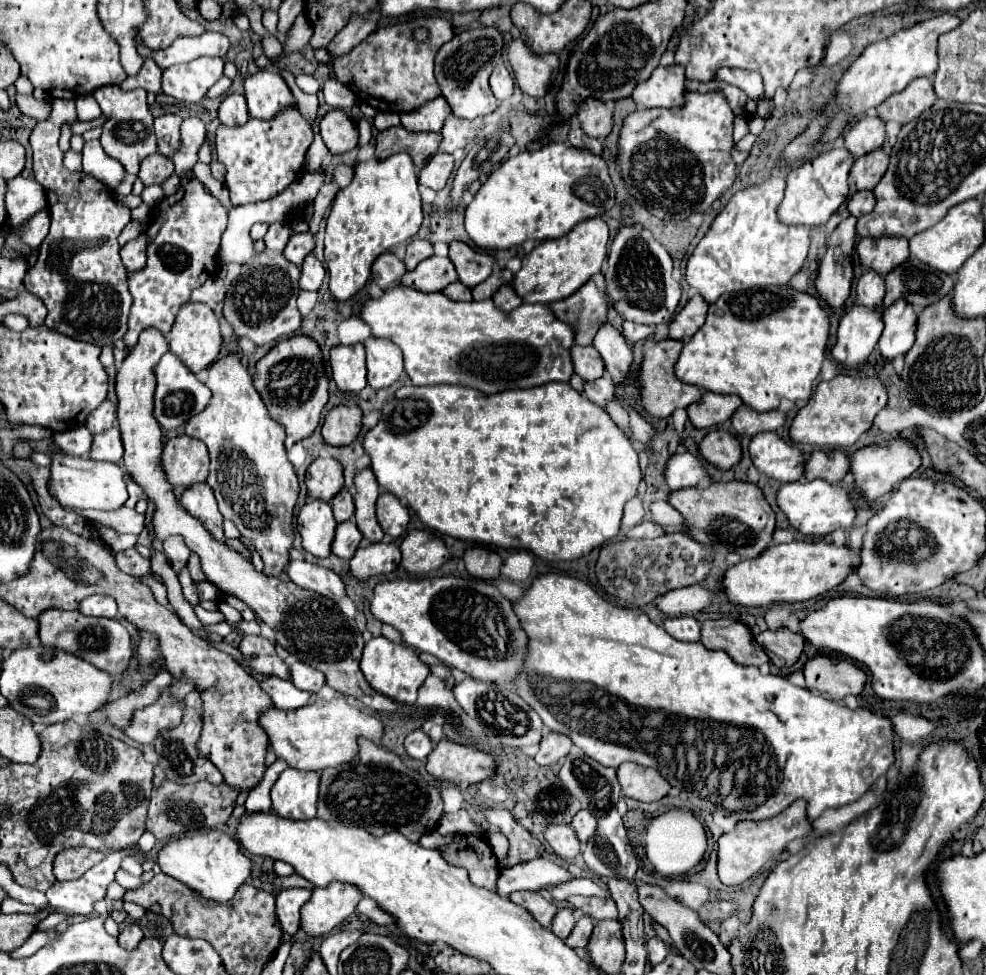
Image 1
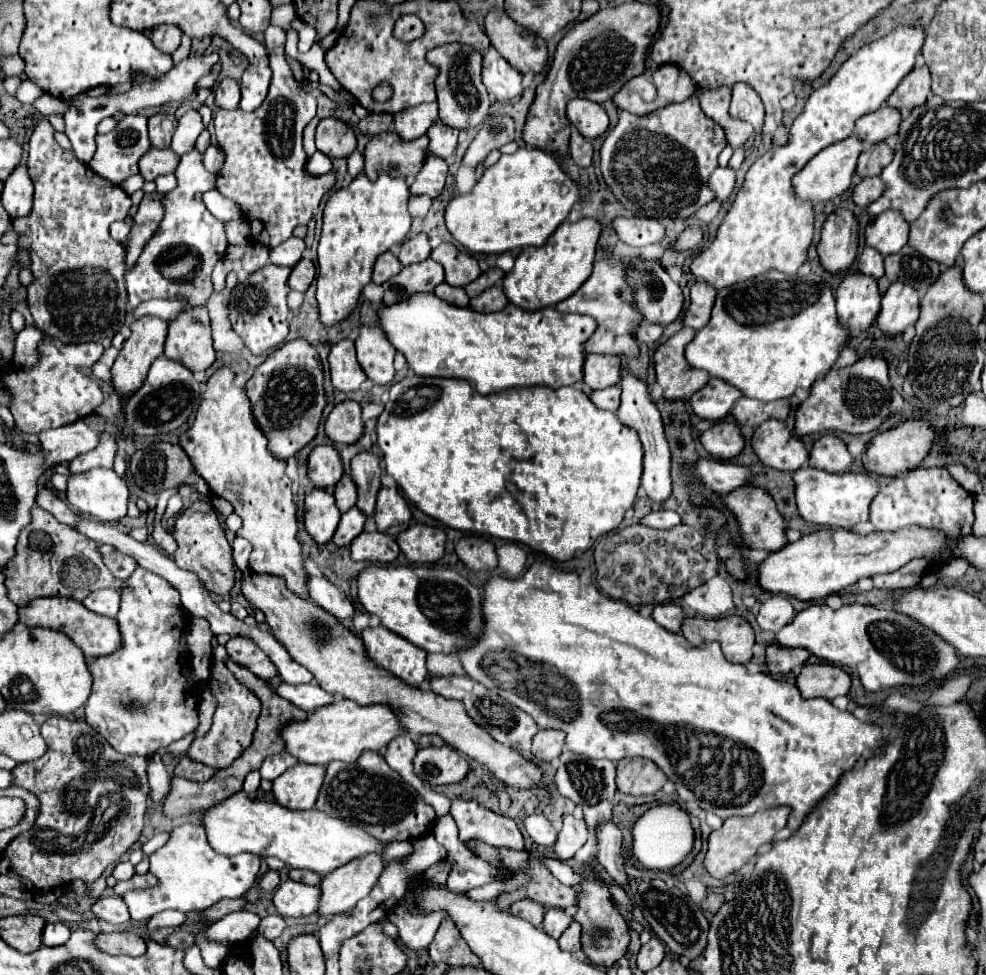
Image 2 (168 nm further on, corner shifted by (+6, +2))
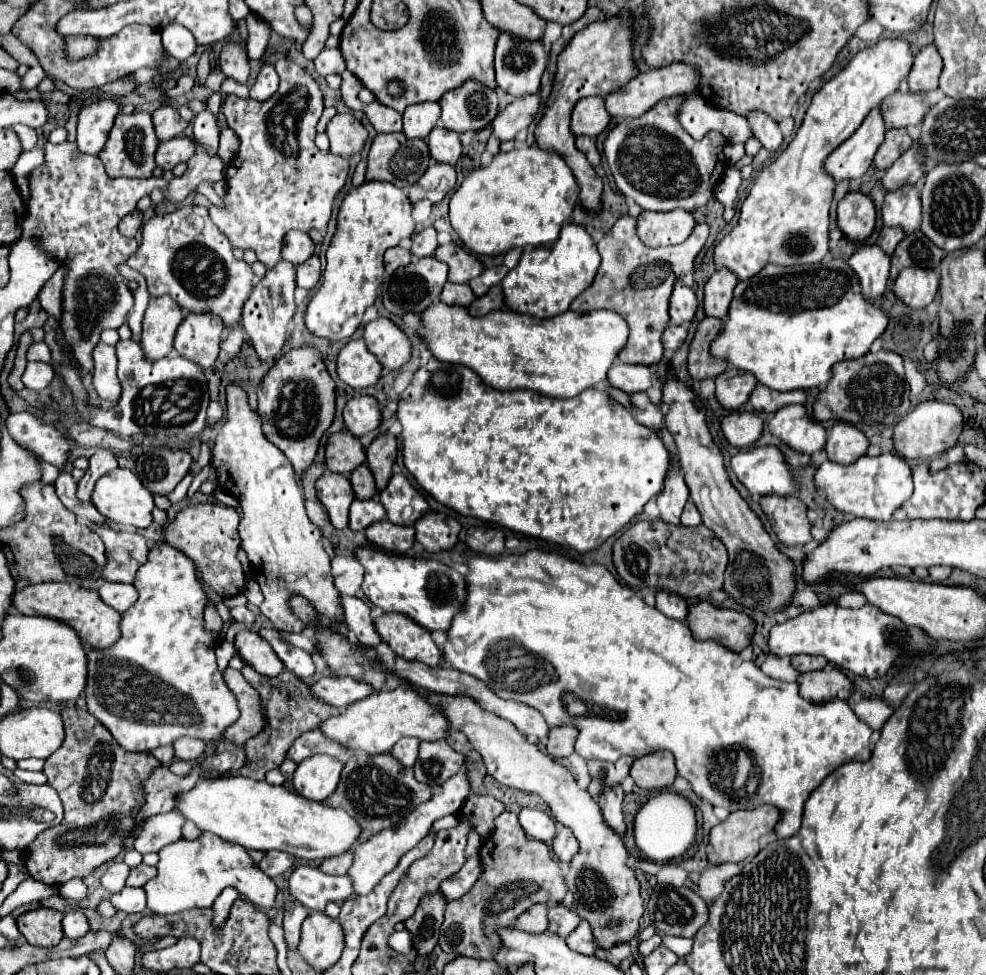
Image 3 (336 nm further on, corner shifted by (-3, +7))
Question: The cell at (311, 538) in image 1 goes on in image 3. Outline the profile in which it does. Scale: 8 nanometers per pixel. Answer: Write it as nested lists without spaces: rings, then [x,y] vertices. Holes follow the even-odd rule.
[[[325,472],[317,482],[317,498],[321,500],[321,504],[327,508],[329,520],[337,530],[343,530],[347,526],[347,514],[349,514],[349,506],[355,498],[351,482],[347,476],[343,474],[333,474],[333,472]]]

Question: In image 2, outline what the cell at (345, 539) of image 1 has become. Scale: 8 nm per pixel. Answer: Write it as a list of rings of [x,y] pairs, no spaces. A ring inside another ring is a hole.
[[[352,507],[350,511],[342,513],[342,519],[340,519],[340,525],[332,537],[332,541],[336,545],[350,545],[354,537],[358,537],[364,529],[364,523],[366,523],[366,515],[358,509],[358,507]]]

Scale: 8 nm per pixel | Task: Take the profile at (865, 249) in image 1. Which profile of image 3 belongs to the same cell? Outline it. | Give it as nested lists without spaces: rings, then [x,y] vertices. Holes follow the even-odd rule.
[[[907,184],[885,196],[881,208],[883,226],[899,226],[907,236],[921,226],[921,200],[915,186]]]

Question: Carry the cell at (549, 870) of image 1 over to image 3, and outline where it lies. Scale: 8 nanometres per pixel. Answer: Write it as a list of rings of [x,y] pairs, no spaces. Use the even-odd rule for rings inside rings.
[[[479,854],[469,856],[457,874],[453,874],[451,878],[441,882],[441,892],[445,894],[447,900],[457,900],[473,888],[473,884],[479,880],[481,872],[483,872],[483,864],[481,864]]]

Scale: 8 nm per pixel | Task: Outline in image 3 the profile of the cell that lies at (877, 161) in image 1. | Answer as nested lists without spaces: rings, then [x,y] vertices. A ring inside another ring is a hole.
[[[899,128],[899,130],[887,130],[885,134],[885,140],[883,144],[879,146],[877,154],[875,154],[875,168],[879,170],[887,170],[907,148],[911,146],[911,138],[907,134],[905,128]]]

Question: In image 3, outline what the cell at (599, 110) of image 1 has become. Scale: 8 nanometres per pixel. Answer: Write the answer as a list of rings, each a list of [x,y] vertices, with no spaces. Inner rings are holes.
[[[581,98],[571,116],[571,130],[575,136],[599,136],[611,124],[611,114],[605,110],[603,98]]]

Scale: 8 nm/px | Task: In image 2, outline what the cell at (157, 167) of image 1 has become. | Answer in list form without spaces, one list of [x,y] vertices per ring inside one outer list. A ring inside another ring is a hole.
[[[150,149],[142,159],[140,159],[140,173],[144,175],[164,175],[164,173],[174,173],[178,167],[180,157],[172,149]]]

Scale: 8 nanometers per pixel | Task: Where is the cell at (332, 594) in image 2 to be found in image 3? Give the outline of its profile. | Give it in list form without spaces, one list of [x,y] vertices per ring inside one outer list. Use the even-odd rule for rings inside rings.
[[[341,594],[341,606],[345,610],[345,622],[347,622],[349,630],[353,630],[357,634],[359,642],[369,648],[377,646],[381,642],[381,638],[369,616],[369,606],[361,598],[347,596],[347,594]]]

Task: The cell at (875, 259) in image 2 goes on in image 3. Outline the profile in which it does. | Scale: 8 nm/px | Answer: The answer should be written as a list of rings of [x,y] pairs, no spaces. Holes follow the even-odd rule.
[[[883,228],[879,238],[877,238],[877,244],[883,248],[883,252],[887,252],[887,256],[893,254],[893,250],[897,248],[897,244],[903,240],[903,230],[901,228]]]

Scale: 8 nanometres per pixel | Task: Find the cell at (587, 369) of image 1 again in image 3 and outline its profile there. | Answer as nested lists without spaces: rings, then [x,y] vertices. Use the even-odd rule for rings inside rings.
[[[613,364],[607,372],[607,382],[627,394],[641,392],[651,388],[657,382],[657,374],[649,366],[627,366],[627,364]]]

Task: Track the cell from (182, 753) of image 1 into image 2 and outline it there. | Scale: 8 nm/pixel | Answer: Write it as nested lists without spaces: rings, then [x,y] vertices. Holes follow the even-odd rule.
[[[182,759],[178,765],[178,777],[190,779],[190,781],[208,781],[214,775],[214,771],[216,771],[214,767],[208,767],[192,759]]]

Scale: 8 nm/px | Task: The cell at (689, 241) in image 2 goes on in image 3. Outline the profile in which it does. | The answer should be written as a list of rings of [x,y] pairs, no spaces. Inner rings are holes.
[[[621,216],[601,238],[601,242],[597,242],[603,262],[593,284],[571,302],[571,310],[615,310],[629,324],[629,340],[627,346],[623,346],[623,350],[619,352],[619,360],[625,364],[643,366],[657,364],[663,354],[661,334],[669,324],[667,308],[673,284],[679,276],[693,272],[693,260],[707,242],[707,236],[709,224],[697,222],[691,236],[683,244],[649,248],[643,246],[635,234],[635,218]]]

